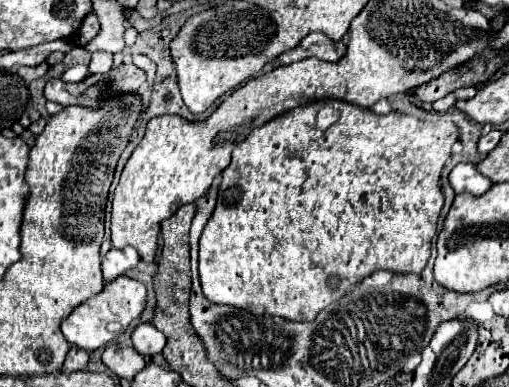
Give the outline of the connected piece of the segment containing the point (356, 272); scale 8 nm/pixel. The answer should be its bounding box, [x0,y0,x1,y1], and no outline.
[199,100,459,322]

